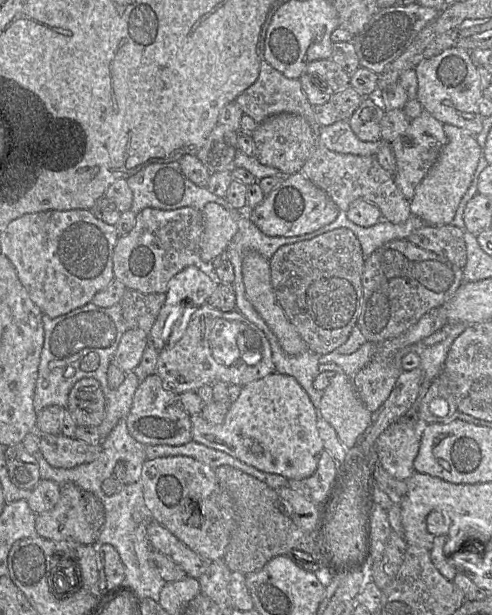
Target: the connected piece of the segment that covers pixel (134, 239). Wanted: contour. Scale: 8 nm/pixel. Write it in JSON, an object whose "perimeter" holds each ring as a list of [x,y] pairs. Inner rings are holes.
{"perimeter":[[[181,207],[174,210],[145,208],[136,214],[135,226],[127,234],[119,236],[113,250],[114,278],[122,282],[127,289],[141,293],[166,293],[170,279],[184,268],[194,265],[208,272],[201,260],[201,238],[204,232],[202,211],[193,207]]]}

